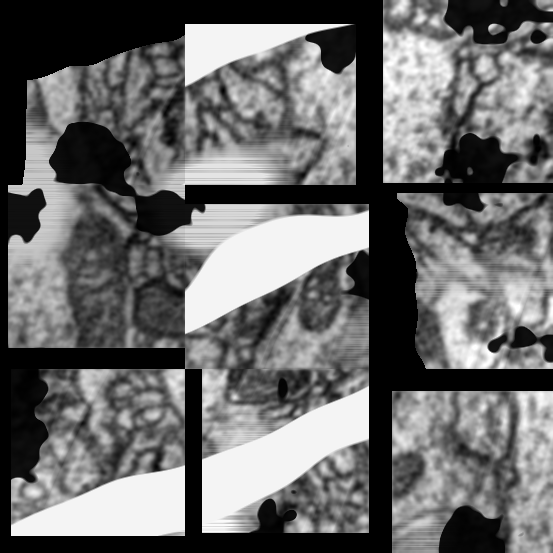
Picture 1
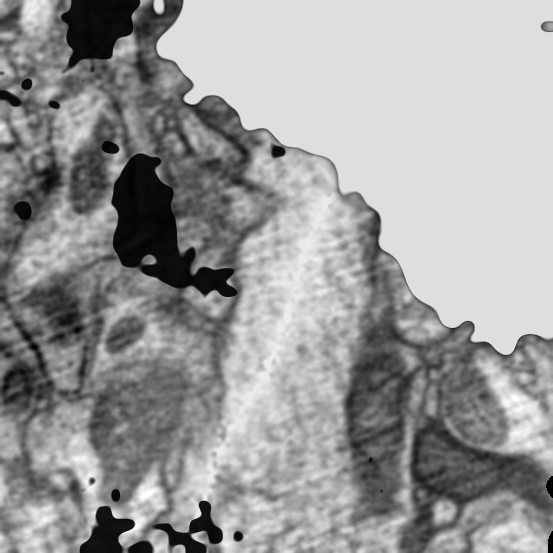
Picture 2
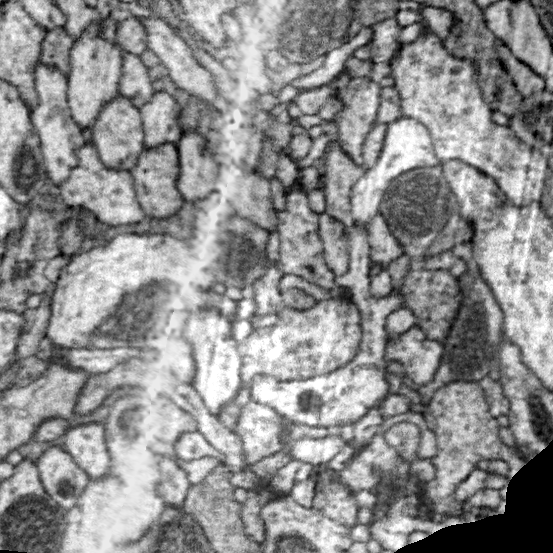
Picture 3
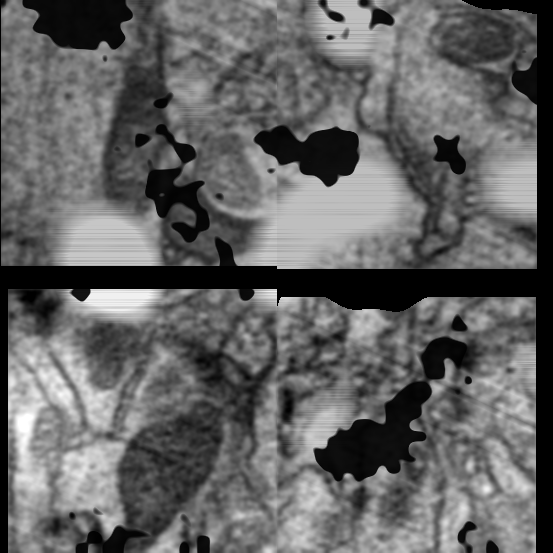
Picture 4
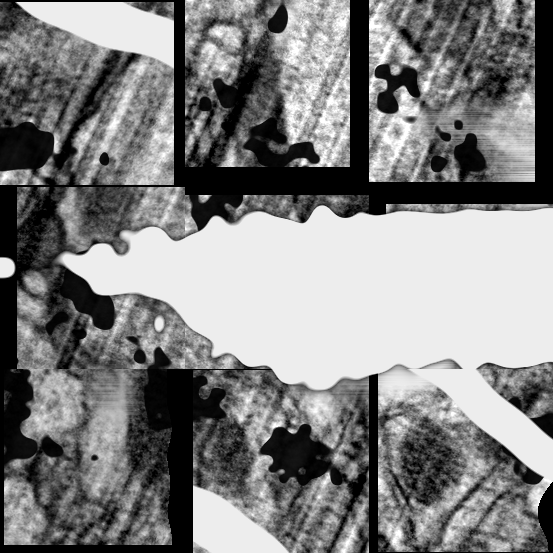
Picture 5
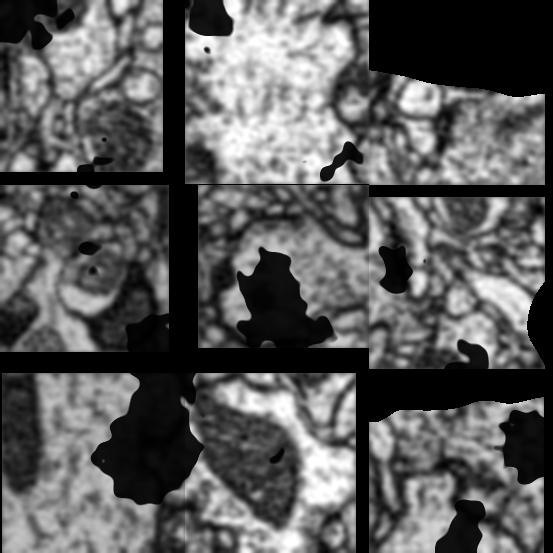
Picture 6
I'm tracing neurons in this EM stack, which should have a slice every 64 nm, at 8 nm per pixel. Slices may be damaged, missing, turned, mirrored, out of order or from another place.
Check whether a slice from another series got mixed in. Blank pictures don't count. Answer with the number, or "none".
3

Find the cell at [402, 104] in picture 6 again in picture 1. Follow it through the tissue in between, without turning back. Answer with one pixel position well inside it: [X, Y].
[343, 457]

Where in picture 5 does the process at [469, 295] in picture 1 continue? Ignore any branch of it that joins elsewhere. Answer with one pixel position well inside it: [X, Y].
[105, 439]

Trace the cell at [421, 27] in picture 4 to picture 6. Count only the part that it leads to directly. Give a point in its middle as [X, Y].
[503, 149]

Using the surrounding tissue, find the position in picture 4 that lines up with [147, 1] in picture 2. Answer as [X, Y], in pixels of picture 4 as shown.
[471, 338]

